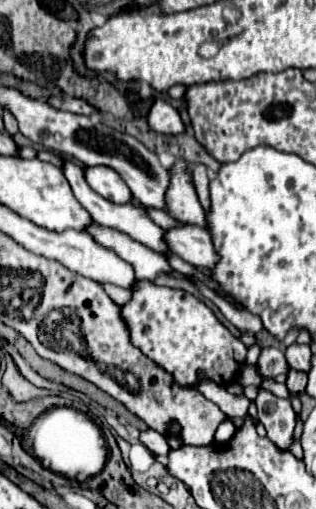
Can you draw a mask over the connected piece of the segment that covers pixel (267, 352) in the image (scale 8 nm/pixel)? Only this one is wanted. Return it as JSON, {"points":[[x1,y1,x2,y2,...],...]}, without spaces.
{"points":[[265,347,259,355,257,367,259,367,259,373,267,379,269,377,275,379,277,375,285,375,289,371,289,365,287,365,287,359,285,359,283,351,277,349,277,347]]}

